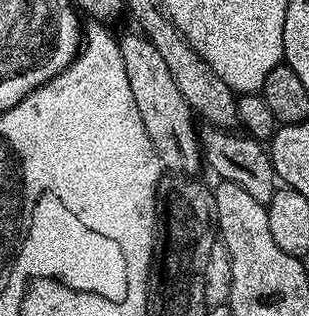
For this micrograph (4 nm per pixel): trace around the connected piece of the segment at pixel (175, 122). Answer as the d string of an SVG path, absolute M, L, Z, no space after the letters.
M133 32L122 35L118 40L118 46L125 75L128 76L136 109L143 120L148 139L152 140L158 161L167 172L195 176L199 172L199 167L202 167L204 155L201 151L198 129L194 127L194 112L184 99L184 95L181 95L180 87L172 78L172 71L165 65L160 51L139 32Z

